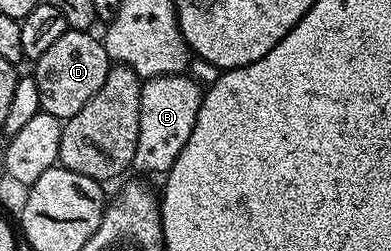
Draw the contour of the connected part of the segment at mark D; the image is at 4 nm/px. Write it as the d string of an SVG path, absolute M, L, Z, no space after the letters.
M68 29L61 39L57 39L57 43L49 46L49 51L45 51L41 59L33 63L40 110L53 115L58 121L64 122L77 115L77 111L81 111L81 107L85 107L85 103L101 91L101 83L105 83L111 70L113 62L107 56L102 40L93 34L91 31Z

